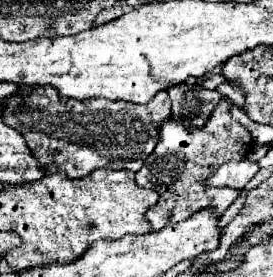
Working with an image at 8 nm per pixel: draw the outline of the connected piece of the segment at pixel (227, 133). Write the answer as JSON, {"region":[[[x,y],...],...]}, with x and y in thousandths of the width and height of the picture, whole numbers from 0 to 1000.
{"region":[[[813,357],[799,386],[777,401],[762,444],[740,466],[711,466],[689,451],[667,451],[652,437],[608,437],[586,458],[586,509],[520,596],[520,610],[498,625],[498,661],[535,682],[579,690],[586,718],[549,762],[535,762],[535,791],[557,812],[564,834],[652,805],[667,791],[689,791],[703,769],[784,747],[799,783],[872,711],[875,690],[835,675],[769,675],[755,668],[755,646],[828,581],[886,581],[923,531],[916,480],[842,415],[842,365]]]}

